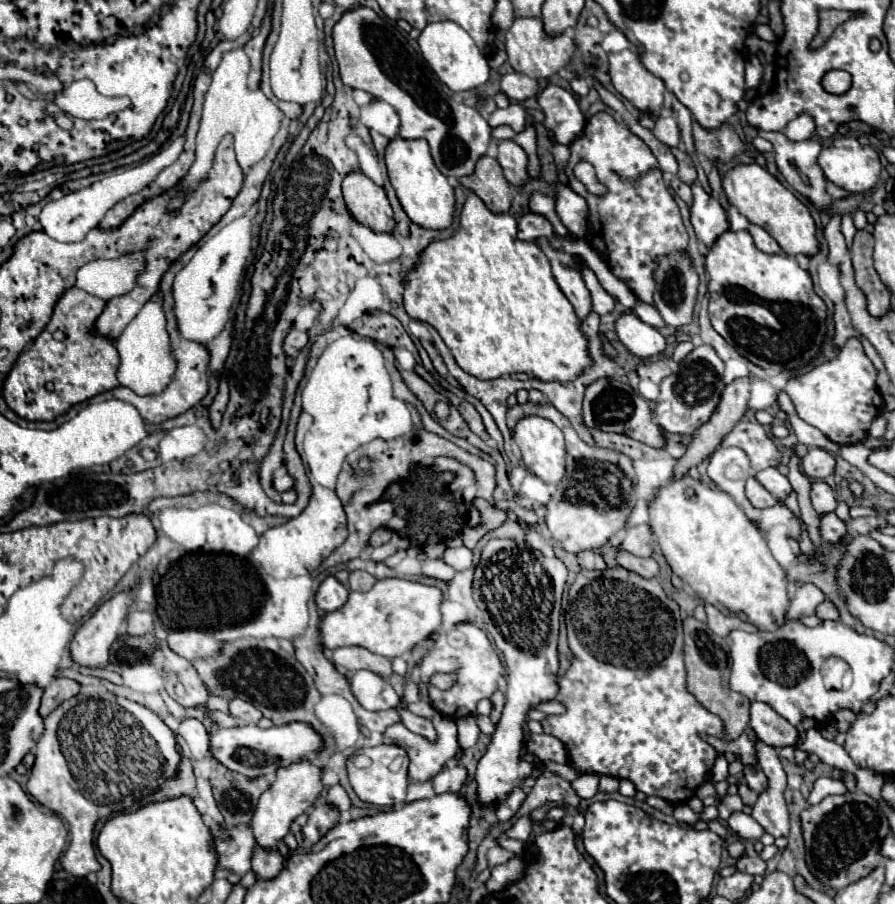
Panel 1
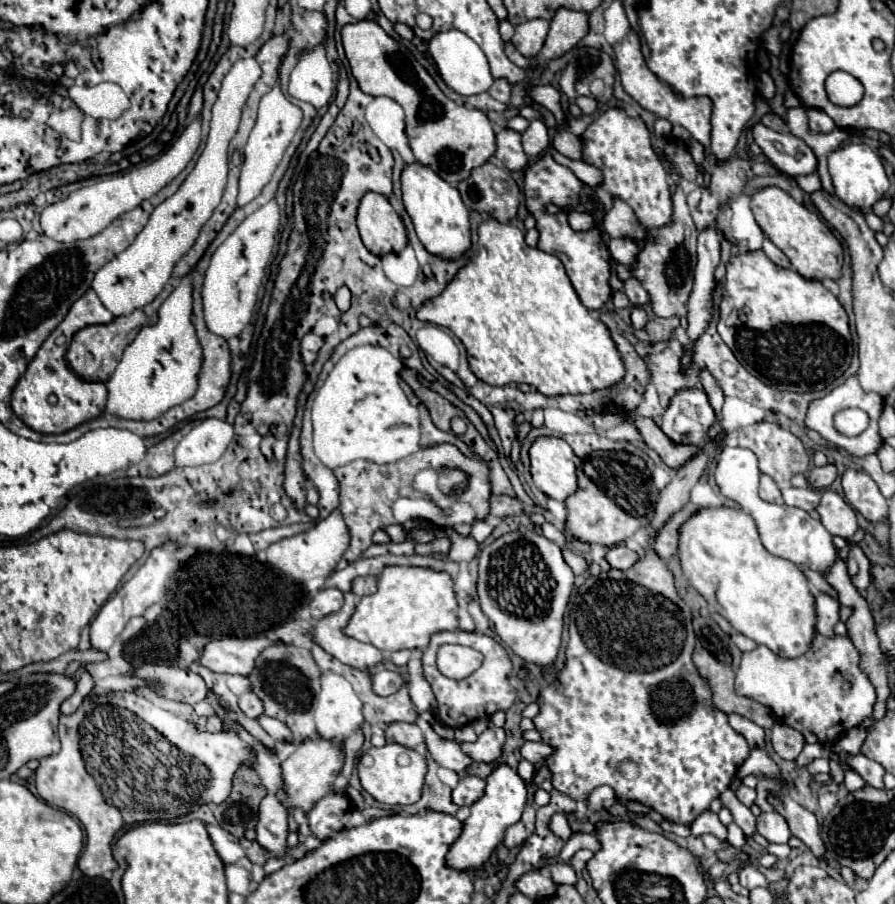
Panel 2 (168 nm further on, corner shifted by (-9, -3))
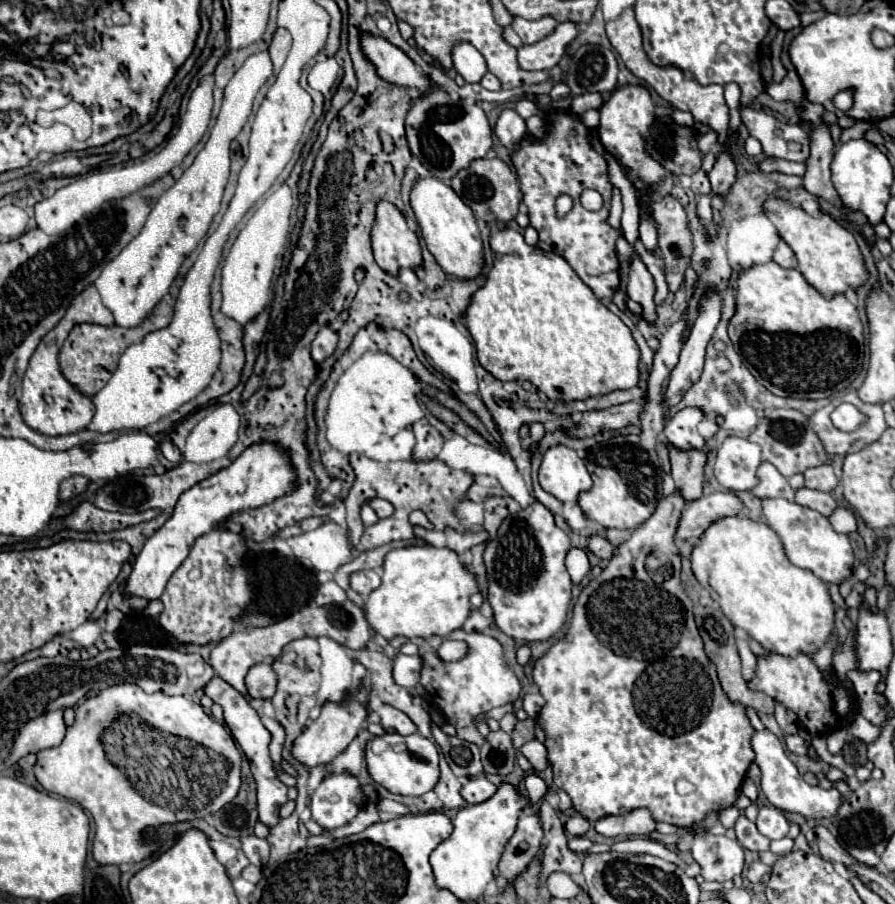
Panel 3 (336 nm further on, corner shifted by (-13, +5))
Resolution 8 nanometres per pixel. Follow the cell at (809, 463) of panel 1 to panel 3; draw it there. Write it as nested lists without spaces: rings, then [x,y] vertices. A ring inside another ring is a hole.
[[[829,463],[811,467],[803,475],[805,475],[805,487],[809,487],[809,489],[833,491],[837,487],[837,477],[833,473],[833,465],[829,465]]]

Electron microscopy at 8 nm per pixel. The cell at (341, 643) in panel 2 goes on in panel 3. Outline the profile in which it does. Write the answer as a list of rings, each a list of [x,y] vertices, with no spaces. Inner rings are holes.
[[[343,601],[339,605],[325,605],[325,607],[317,607],[317,605],[307,605],[301,611],[297,611],[295,615],[273,623],[269,627],[261,627],[261,629],[243,629],[243,631],[233,631],[229,637],[221,639],[213,651],[211,651],[211,667],[215,669],[215,673],[225,679],[229,685],[233,685],[237,691],[241,691],[245,697],[247,689],[243,687],[243,679],[247,675],[247,671],[257,665],[257,663],[271,663],[279,653],[281,647],[293,639],[301,639],[301,637],[331,637],[337,643],[341,643],[343,647],[349,649],[365,649],[367,643],[371,641],[371,633],[369,633],[369,623],[365,621],[363,609],[357,607],[353,601]]]

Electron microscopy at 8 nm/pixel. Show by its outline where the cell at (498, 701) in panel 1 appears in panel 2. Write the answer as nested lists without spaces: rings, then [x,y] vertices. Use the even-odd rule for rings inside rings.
[[[489,727],[477,737],[475,743],[461,743],[461,749],[477,763],[493,763],[501,757],[503,743],[505,743],[503,729]]]

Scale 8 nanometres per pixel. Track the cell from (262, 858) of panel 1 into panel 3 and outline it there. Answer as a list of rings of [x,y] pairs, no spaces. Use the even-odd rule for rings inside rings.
[[[213,677],[207,685],[205,685],[205,695],[213,699],[213,703],[219,703],[223,707],[223,713],[225,713],[225,723],[227,727],[231,729],[235,741],[239,743],[239,747],[243,749],[243,753],[247,755],[249,763],[251,763],[251,773],[255,777],[255,783],[257,783],[257,801],[259,801],[259,821],[263,825],[267,825],[269,829],[275,827],[281,817],[279,817],[279,807],[287,801],[287,785],[279,781],[277,773],[275,773],[275,765],[269,757],[269,741],[271,741],[271,733],[265,729],[265,725],[261,723],[257,711],[247,703],[247,699],[237,691],[233,689],[227,681],[223,681],[221,677]]]

